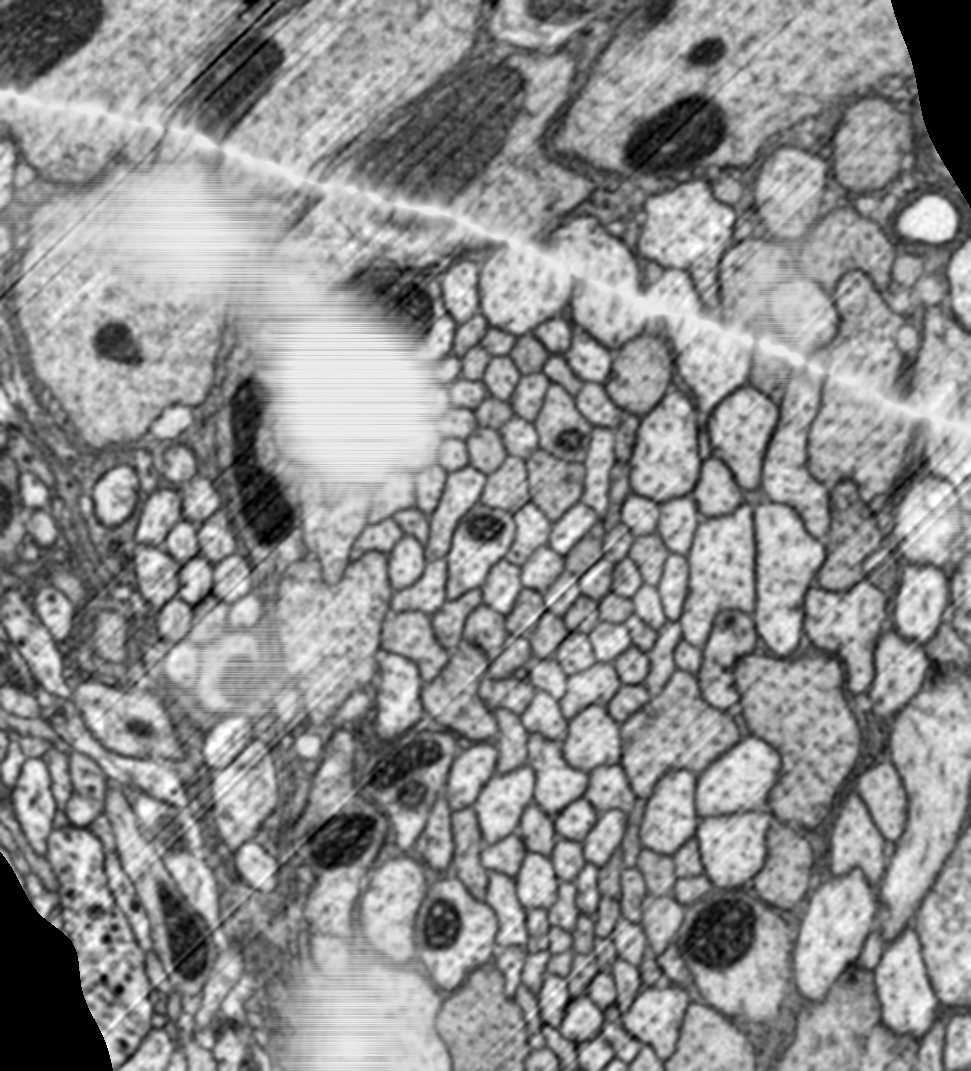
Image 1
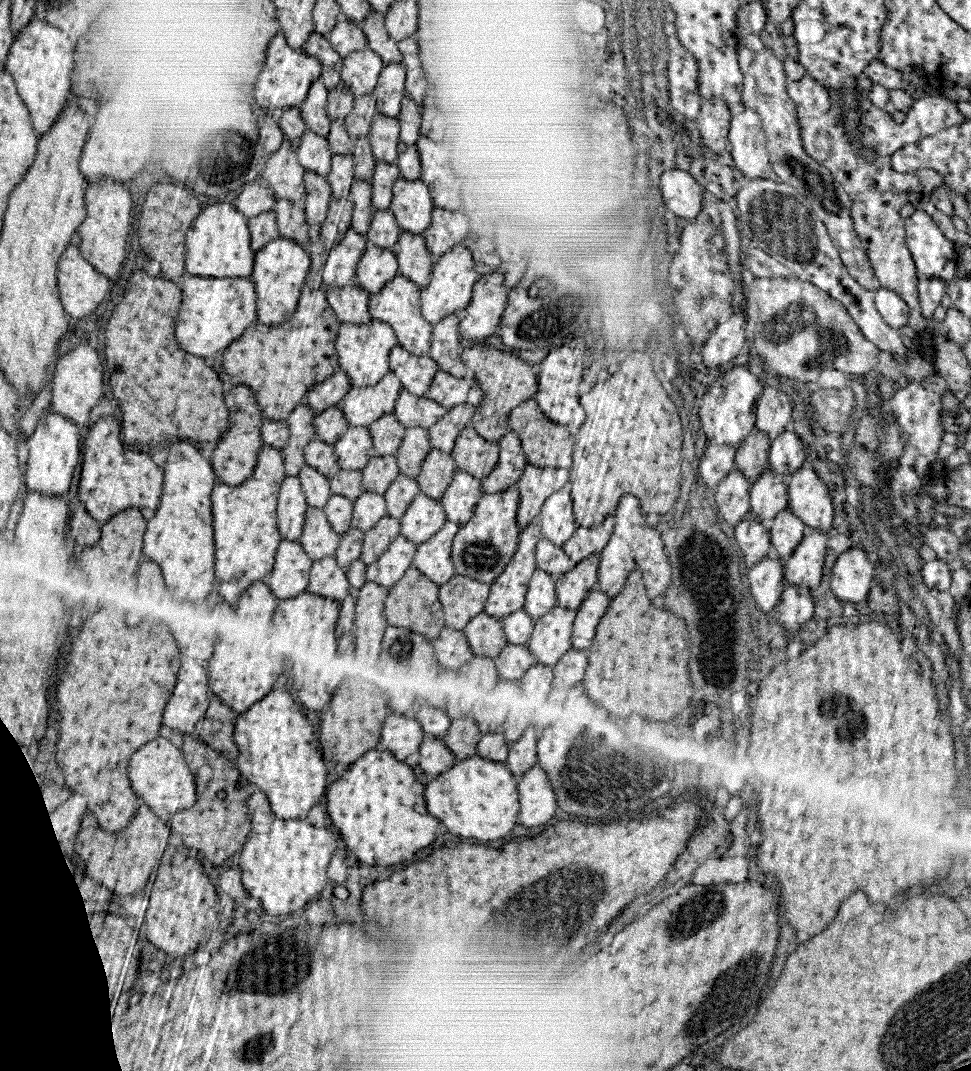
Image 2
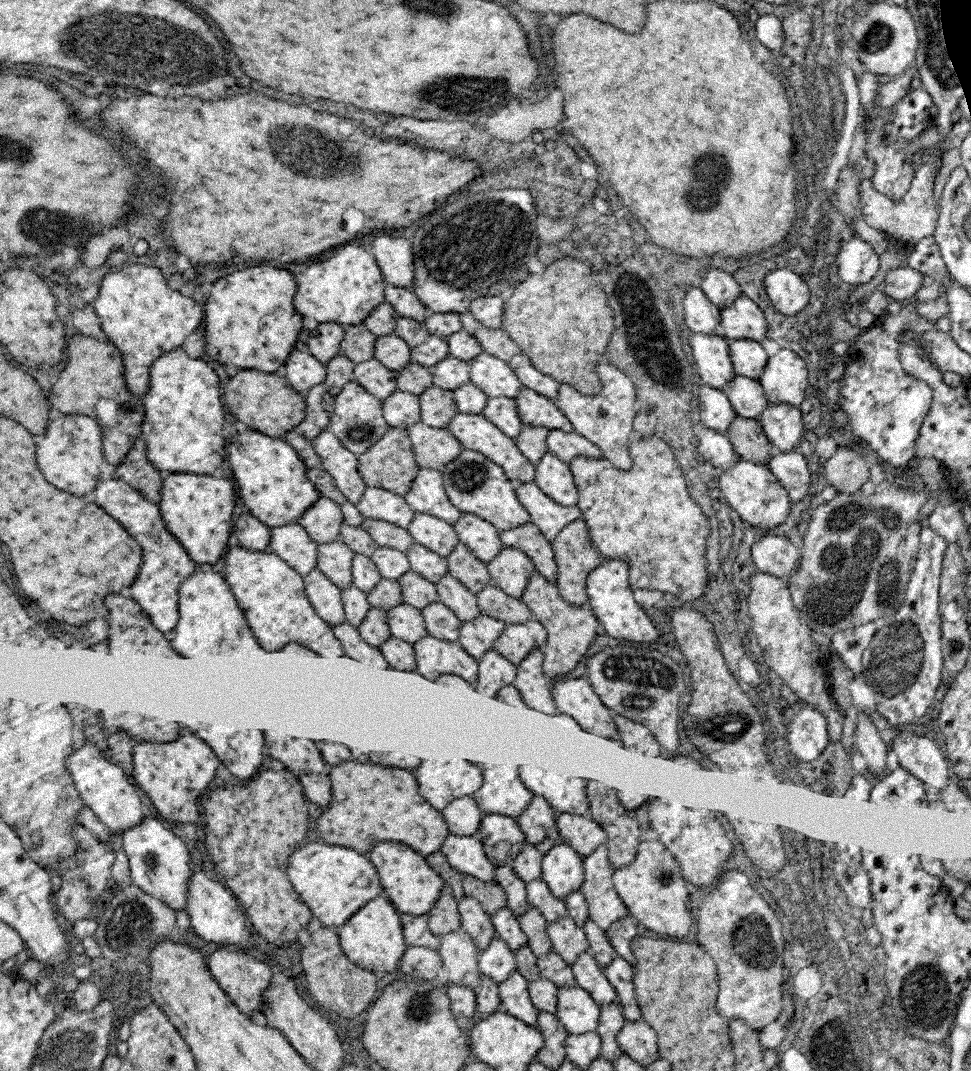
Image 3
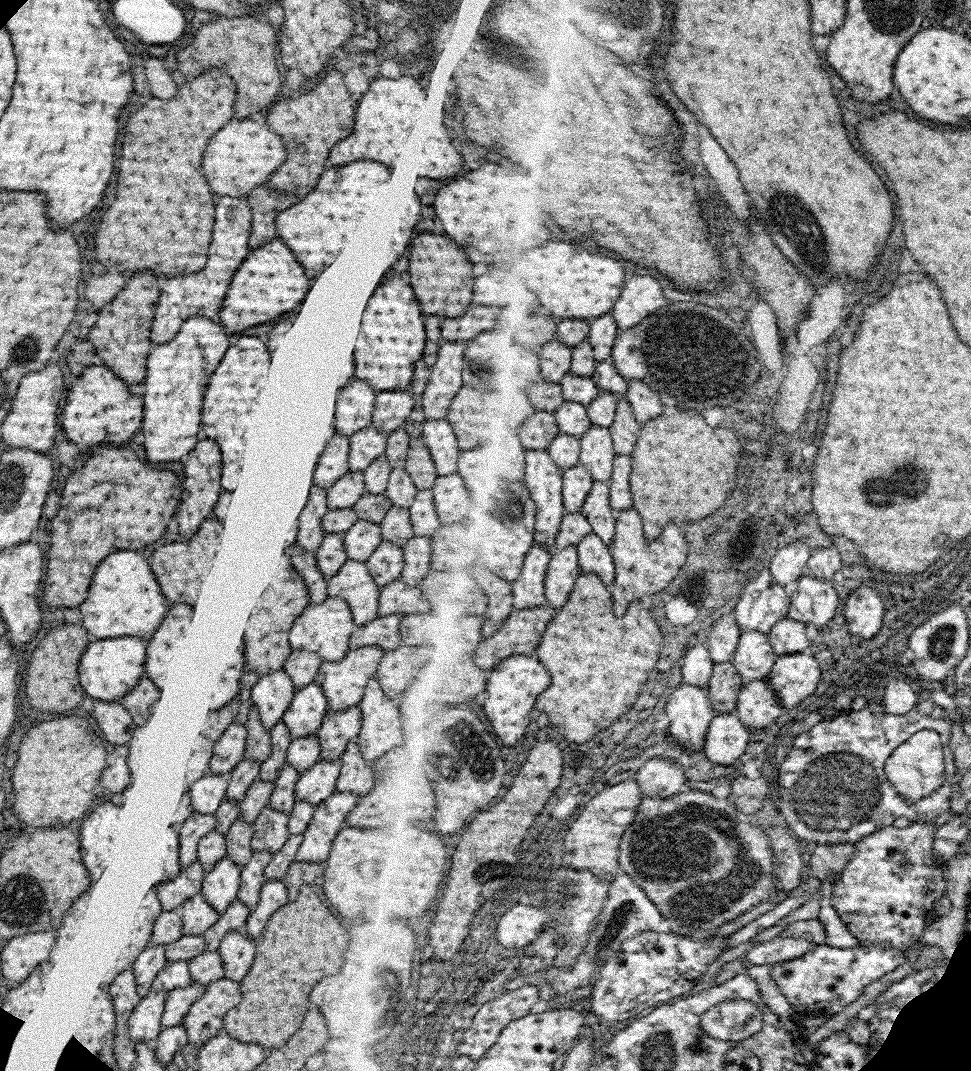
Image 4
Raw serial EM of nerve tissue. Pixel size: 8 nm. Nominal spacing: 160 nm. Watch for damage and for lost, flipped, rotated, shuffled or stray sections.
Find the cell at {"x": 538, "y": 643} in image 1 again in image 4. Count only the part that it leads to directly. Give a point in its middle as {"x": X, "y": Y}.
{"x": 417, "y": 549}

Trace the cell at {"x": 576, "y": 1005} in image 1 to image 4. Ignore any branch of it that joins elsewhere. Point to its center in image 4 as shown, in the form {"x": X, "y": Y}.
{"x": 220, "y": 885}

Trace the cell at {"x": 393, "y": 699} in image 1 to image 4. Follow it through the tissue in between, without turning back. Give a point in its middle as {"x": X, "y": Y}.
{"x": 515, "y": 682}

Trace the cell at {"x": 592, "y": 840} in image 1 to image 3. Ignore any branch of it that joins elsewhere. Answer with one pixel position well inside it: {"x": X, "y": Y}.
{"x": 465, "y": 853}

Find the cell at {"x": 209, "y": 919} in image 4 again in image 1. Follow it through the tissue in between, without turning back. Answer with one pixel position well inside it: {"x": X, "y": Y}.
{"x": 594, "y": 1055}

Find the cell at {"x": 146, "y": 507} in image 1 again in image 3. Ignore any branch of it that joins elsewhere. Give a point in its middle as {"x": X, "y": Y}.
{"x": 743, "y": 320}

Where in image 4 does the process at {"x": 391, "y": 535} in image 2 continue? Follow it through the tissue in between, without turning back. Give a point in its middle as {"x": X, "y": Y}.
{"x": 420, "y": 463}

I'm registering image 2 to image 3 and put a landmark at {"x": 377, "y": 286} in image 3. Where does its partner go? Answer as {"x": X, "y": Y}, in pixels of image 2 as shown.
{"x": 502, "y": 795}

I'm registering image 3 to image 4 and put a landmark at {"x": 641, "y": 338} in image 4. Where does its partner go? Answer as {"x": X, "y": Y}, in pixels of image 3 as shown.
{"x": 418, "y": 269}

